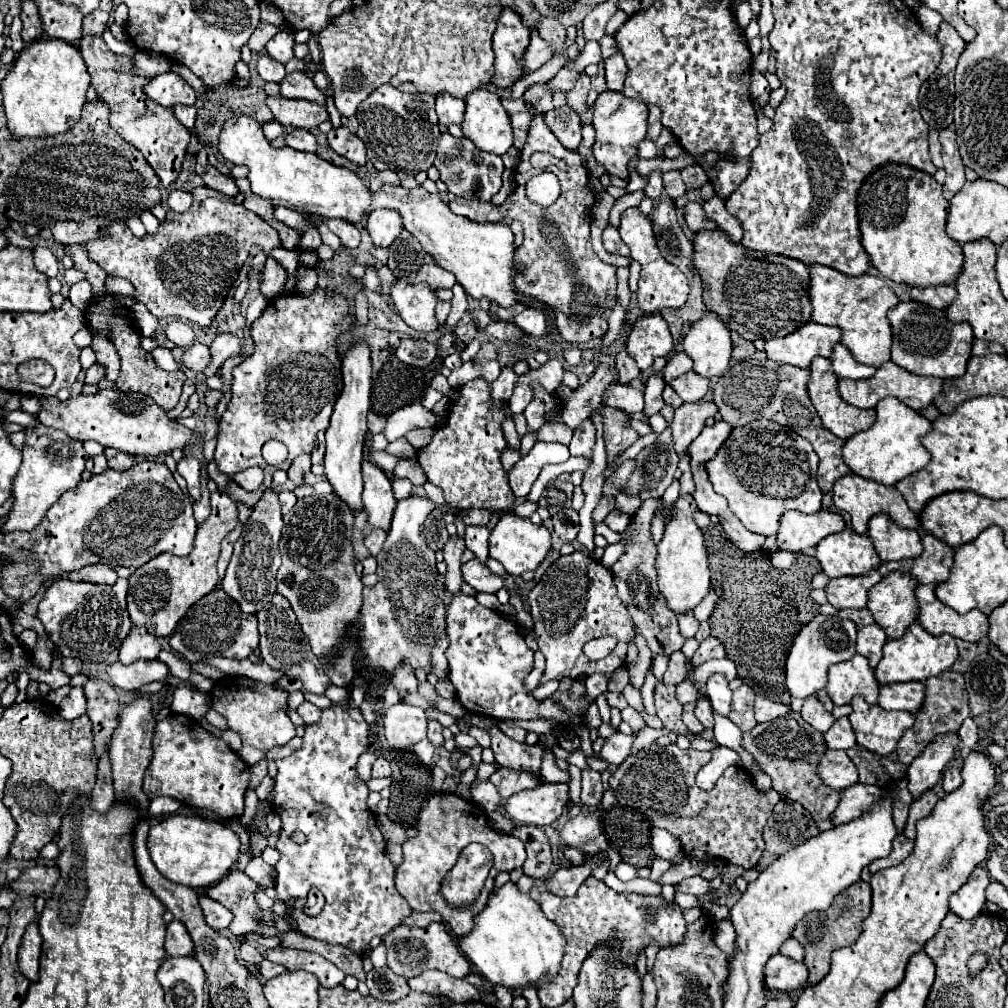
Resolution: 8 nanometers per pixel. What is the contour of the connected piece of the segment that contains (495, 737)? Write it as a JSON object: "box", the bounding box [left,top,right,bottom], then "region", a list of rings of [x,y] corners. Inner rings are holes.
{"box":[489,726,547,776],"region":[[[491,726],[489,736],[491,736],[491,750],[499,766],[507,766],[523,772],[535,772],[535,776],[539,776],[541,762],[543,762],[541,758],[547,752],[547,748],[537,744],[535,746],[519,744],[509,736],[505,736],[497,726]]]}

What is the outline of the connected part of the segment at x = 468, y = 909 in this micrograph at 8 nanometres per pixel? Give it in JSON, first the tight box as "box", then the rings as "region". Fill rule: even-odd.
{"box":[395,794,525,936],"region":[[[435,794],[431,796],[429,804],[423,808],[421,818],[419,818],[419,834],[415,838],[409,838],[403,842],[403,862],[397,866],[397,874],[395,874],[395,884],[397,884],[397,892],[409,902],[409,906],[415,912],[427,912],[427,910],[435,910],[443,916],[445,924],[457,934],[457,936],[465,936],[471,926],[473,926],[473,918],[477,916],[477,912],[483,910],[489,892],[493,890],[493,880],[499,872],[507,870],[511,872],[513,868],[523,866],[525,862],[525,848],[523,842],[513,838],[511,834],[503,834],[497,832],[489,826],[487,816],[483,810],[477,808],[475,802],[463,800],[455,794]],[[471,842],[479,842],[485,848],[491,850],[493,854],[493,868],[489,878],[485,880],[485,886],[481,890],[481,894],[475,898],[475,902],[471,906],[463,906],[463,908],[455,908],[451,904],[447,904],[447,900],[443,900],[441,896],[441,882],[445,878],[445,874],[455,866],[455,860],[459,856],[459,852],[471,844]]]}

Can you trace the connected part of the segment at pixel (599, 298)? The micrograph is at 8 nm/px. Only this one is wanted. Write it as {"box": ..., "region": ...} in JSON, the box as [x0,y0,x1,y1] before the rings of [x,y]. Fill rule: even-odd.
{"box":[449,114,617,344],"region":[[[533,114],[527,142],[521,148],[521,162],[515,168],[515,184],[517,186],[513,194],[501,206],[495,206],[491,202],[455,198],[449,202],[449,208],[459,216],[483,224],[501,222],[501,218],[519,220],[523,224],[525,238],[515,252],[515,278],[513,278],[515,290],[545,302],[555,312],[559,334],[567,342],[575,344],[579,340],[593,340],[603,336],[607,332],[607,318],[617,300],[615,298],[617,278],[615,278],[615,268],[601,262],[591,248],[589,224],[591,224],[591,208],[595,204],[595,192],[589,188],[589,172],[583,166],[581,156],[573,150],[567,150],[555,138],[555,134],[547,128],[541,114]],[[535,150],[551,152],[557,158],[565,160],[567,164],[567,172],[559,170],[557,166],[549,168],[553,174],[557,174],[561,184],[561,194],[549,208],[541,208],[539,204],[533,204],[525,194],[527,180],[541,172],[533,168],[529,162],[529,156]]]}

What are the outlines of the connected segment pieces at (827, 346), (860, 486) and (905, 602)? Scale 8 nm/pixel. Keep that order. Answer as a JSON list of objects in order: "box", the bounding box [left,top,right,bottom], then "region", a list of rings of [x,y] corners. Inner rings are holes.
[{"box":[765,322,839,368],"region":[[[807,322],[797,332],[785,338],[771,338],[765,342],[765,354],[773,362],[785,362],[799,368],[809,368],[815,356],[829,358],[833,346],[839,342],[839,328]]]},{"box":[833,474,923,534],"region":[[[847,474],[847,476],[841,476],[839,480],[835,480],[835,484],[833,484],[833,504],[851,516],[851,528],[857,534],[867,532],[867,522],[875,514],[889,514],[903,528],[917,530],[917,532],[923,530],[919,518],[909,510],[907,502],[903,500],[901,492],[895,486],[885,486],[885,484],[879,484],[875,480],[859,478],[857,474]]]},{"box":[867,572,919,638],"region":[[[891,572],[877,582],[867,600],[875,624],[883,628],[889,638],[899,638],[905,634],[905,628],[917,618],[919,606],[915,602],[917,582],[905,572]]]}]

